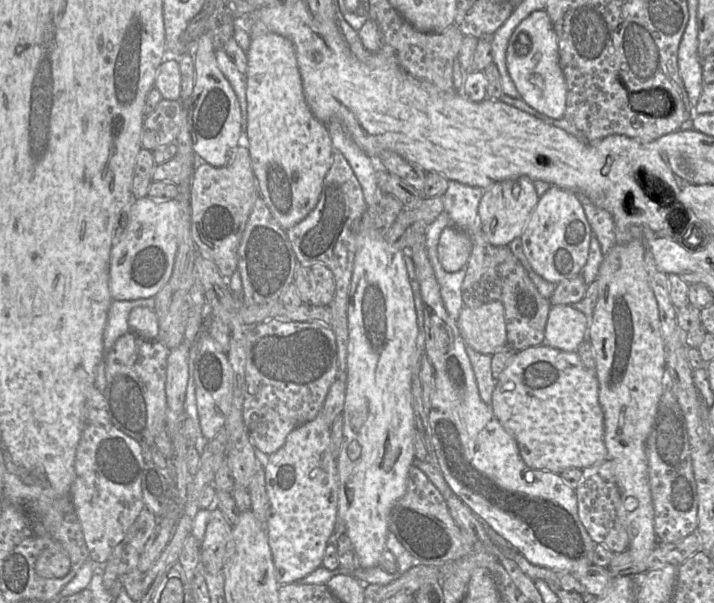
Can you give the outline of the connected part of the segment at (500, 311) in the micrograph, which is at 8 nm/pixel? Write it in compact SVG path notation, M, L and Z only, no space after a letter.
M499 301L488 302L477 308L463 306L457 325L466 344L477 352L493 355L507 344L505 311L503 304Z

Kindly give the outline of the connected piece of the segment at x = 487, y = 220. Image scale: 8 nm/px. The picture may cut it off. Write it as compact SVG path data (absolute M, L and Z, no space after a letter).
M527 176L499 181L485 189L478 215L486 240L493 246L501 247L520 237L539 199L534 181Z

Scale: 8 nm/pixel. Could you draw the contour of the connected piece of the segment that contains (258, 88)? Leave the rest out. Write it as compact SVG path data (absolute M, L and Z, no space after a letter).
M272 32L250 38L245 73L248 150L259 196L278 224L288 230L302 221L317 205L323 181L333 162L334 148L326 124L313 115L305 99L292 42Z

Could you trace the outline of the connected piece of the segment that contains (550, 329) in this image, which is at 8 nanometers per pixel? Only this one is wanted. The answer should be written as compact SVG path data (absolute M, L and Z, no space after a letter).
M572 305L552 306L545 328L545 343L566 352L576 352L585 340L588 319Z

